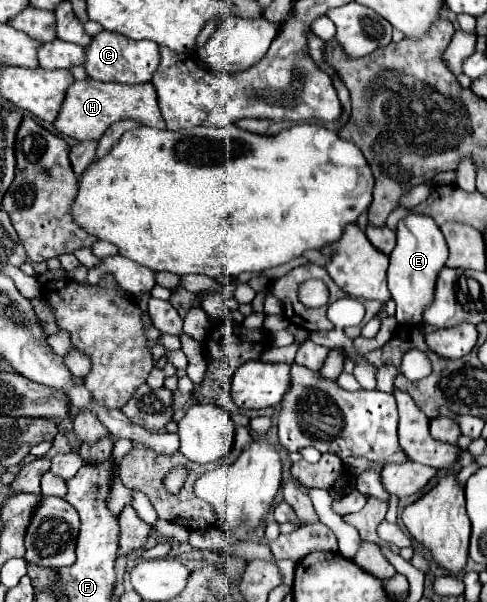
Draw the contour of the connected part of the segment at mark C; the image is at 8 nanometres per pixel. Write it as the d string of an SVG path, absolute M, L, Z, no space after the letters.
M101 31L85 47L85 71L89 77L99 81L117 81L117 83L145 83L151 81L153 71L159 65L159 45L153 41L131 41L119 33Z

